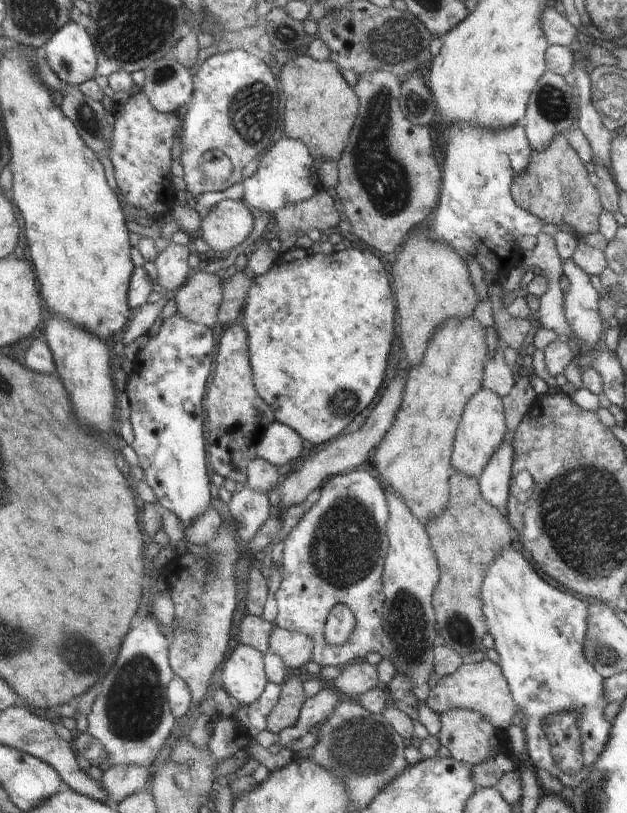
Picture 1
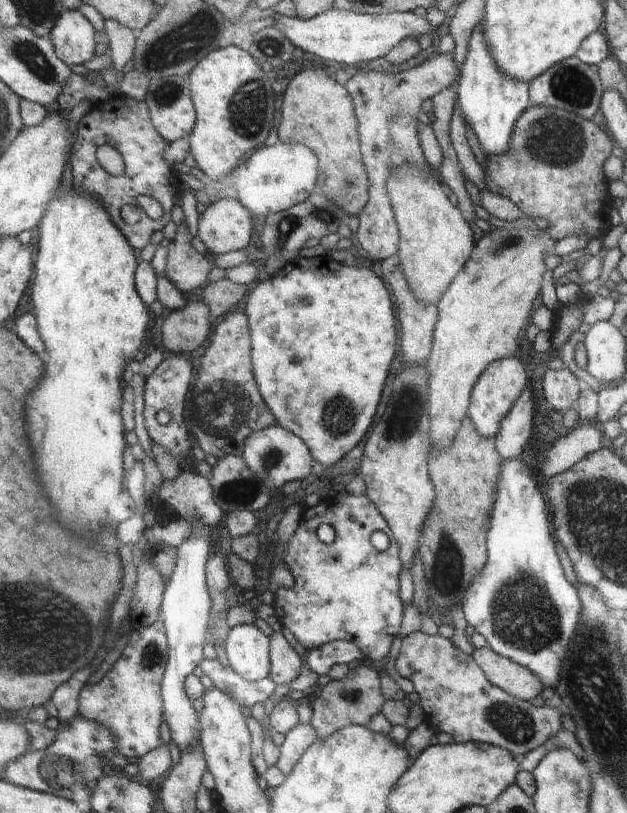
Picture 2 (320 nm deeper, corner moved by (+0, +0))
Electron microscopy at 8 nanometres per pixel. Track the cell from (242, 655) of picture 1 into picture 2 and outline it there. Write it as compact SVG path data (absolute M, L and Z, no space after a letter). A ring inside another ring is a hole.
M256 624L234 625L225 642L230 667L247 681L259 681L270 670L271 638Z

